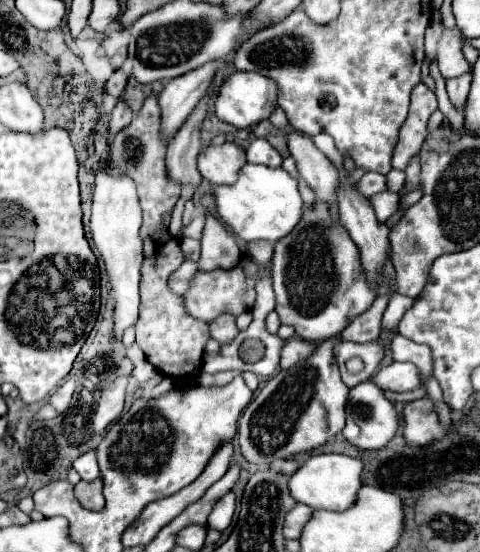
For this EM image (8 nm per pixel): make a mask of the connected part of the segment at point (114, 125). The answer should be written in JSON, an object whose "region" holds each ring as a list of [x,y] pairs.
{"region":[[[119,100],[117,106],[111,112],[111,120],[109,120],[109,128],[111,128],[111,136],[115,136],[123,126],[127,126],[127,122],[131,122],[133,112],[129,108],[129,104],[125,100]]]}

